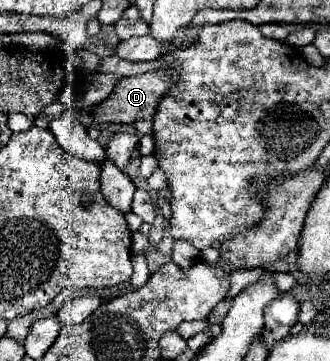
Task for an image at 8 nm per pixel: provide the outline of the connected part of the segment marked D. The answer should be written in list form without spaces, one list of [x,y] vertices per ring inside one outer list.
[[[151,71],[151,73],[119,79],[115,89],[111,91],[111,95],[93,109],[93,119],[97,123],[127,123],[137,133],[151,135],[151,129],[153,129],[151,127],[153,125],[153,111],[157,109],[157,101],[165,95],[165,91],[169,89],[167,85],[171,81],[175,81],[173,75],[163,75],[159,71]]]

